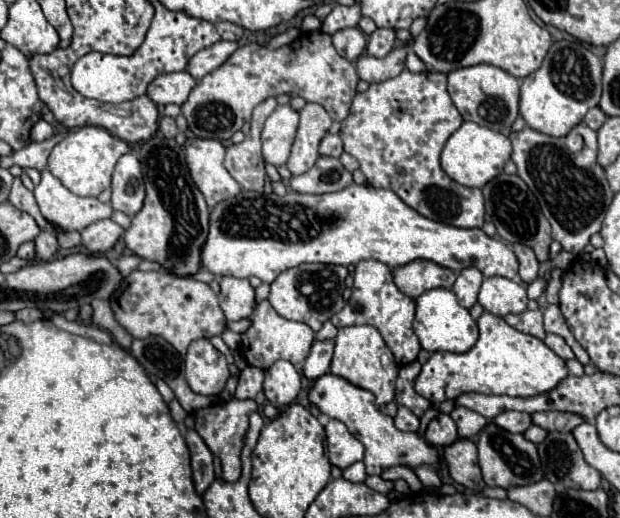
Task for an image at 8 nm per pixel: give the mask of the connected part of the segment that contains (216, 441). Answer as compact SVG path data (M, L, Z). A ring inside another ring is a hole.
M229 400L227 404L213 404L205 410L195 412L195 430L201 434L209 450L219 456L223 464L223 480L237 482L241 476L241 450L245 444L245 434L249 430L249 416L251 412L257 412L255 400Z

